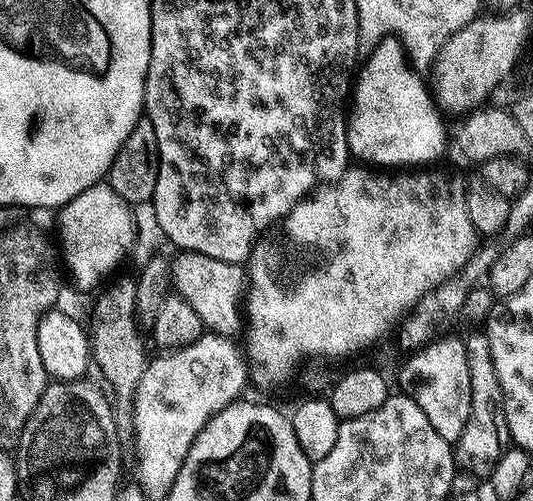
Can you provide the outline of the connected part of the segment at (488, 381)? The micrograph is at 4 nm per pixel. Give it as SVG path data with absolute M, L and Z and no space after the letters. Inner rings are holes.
M479 332L466 337L469 360L469 392L471 407L469 420L465 420L465 432L453 443L455 461L460 471L467 471L479 480L486 479L495 471L503 451L508 449L509 435L503 411L501 380L497 380L497 368L493 368L493 356L486 333Z

